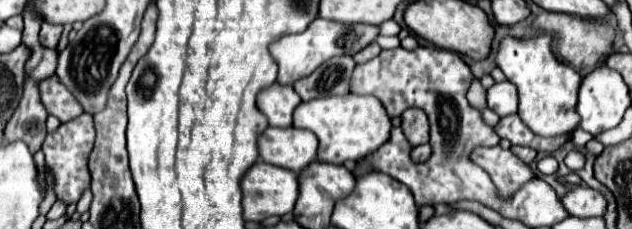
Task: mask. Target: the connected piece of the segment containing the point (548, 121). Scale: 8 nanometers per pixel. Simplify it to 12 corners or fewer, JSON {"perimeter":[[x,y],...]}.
{"perimeter":[[505,36],[495,62],[539,136],[569,134],[581,74],[553,36]]}

